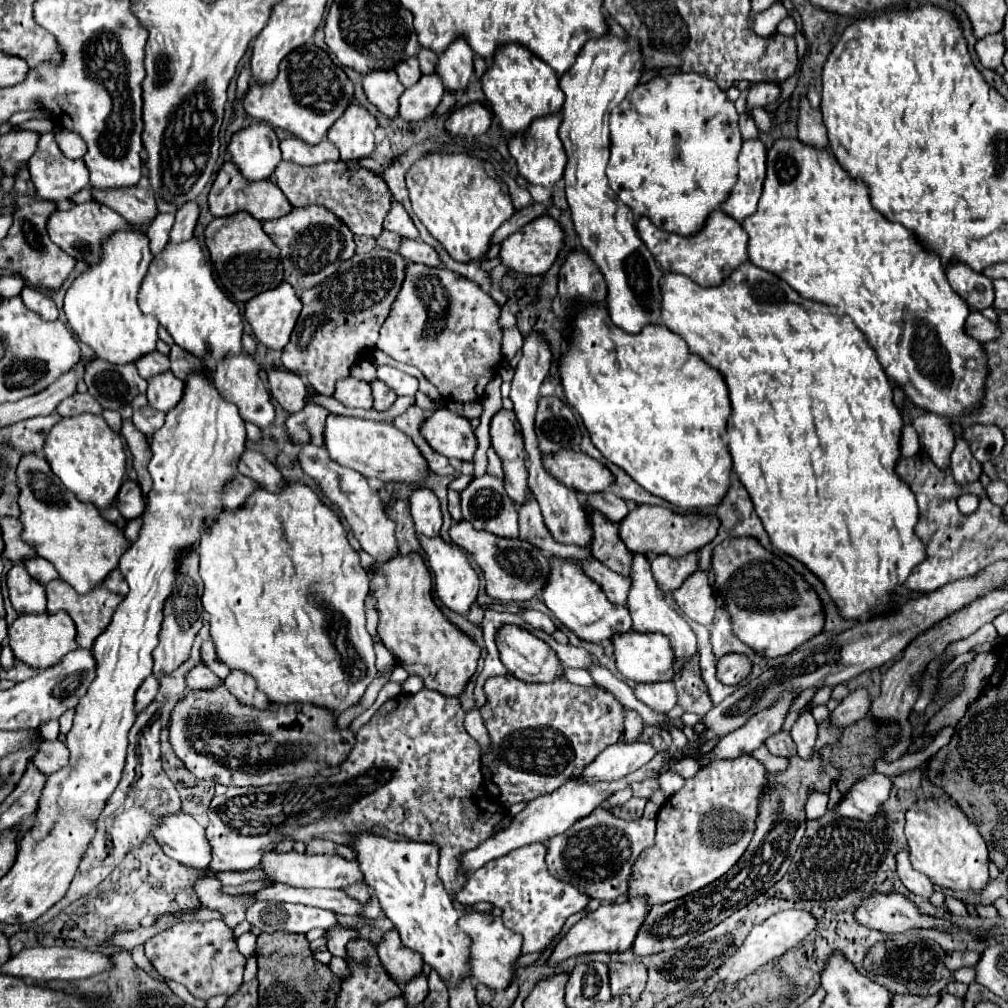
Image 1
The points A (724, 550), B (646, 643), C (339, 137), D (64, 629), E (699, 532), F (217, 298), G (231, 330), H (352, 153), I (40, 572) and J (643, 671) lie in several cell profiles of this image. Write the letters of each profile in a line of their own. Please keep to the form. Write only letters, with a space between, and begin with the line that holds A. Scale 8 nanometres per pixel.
A
B J
C H
D
E
F G
I

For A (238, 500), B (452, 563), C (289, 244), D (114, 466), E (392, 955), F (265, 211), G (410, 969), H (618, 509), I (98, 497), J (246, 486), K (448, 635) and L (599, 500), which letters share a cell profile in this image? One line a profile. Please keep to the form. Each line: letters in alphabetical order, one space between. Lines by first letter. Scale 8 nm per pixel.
A J
B
C
D I
E G
F
H L
K

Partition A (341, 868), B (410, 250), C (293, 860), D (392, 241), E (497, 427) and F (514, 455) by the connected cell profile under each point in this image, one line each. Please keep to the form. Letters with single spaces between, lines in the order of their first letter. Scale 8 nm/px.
A C
B
D
E F

